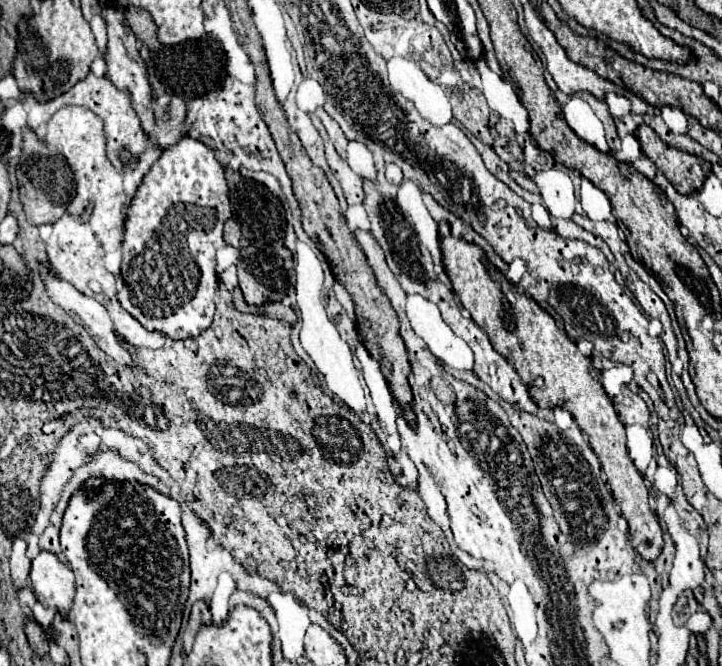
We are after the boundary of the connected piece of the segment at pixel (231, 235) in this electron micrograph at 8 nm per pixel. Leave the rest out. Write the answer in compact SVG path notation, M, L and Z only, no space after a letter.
M227 220L227 222L225 222L223 238L225 238L227 244L231 244L231 246L235 246L235 248L241 246L241 230L239 230L239 226L237 226L235 220Z

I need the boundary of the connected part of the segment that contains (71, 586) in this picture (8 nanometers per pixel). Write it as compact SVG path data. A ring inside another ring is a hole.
M39 552L31 566L31 588L45 608L67 616L75 596L75 576L69 566L61 564L55 554Z

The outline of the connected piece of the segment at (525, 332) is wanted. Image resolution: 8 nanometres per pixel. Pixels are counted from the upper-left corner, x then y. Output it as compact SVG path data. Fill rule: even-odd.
M447 236L441 240L443 266L451 280L453 292L459 296L463 308L471 314L481 330L489 336L493 348L511 358L517 374L529 386L529 396L539 408L565 408L573 420L579 424L581 432L589 436L589 444L595 450L601 470L607 476L607 484L613 490L613 498L621 508L623 518L629 524L629 536L633 548L643 560L655 562L663 550L663 530L655 512L649 506L649 492L645 478L633 466L627 454L625 428L613 410L613 402L605 394L599 376L601 372L593 368L591 360L585 358L575 342L571 342L563 328L537 306L535 300L527 300L525 294L515 290L499 270L491 268L479 246Z

